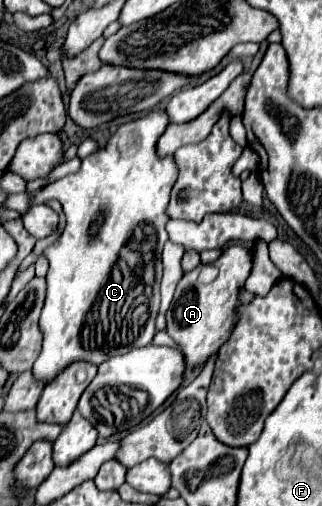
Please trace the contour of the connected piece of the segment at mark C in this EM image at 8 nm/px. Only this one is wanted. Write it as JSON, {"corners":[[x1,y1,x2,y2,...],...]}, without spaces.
{"corners":[[150,111,144,117,120,125,106,147,82,159,82,167,76,173,46,185,36,196,31,196,30,207,58,199,66,215,64,233,44,251,50,261,50,269,46,275,46,301,40,315,40,331,44,337,42,353,32,367,36,381,52,381,76,361,100,365,114,355,128,353,130,349,144,347,152,341,160,305,160,253,168,241,164,227,170,217,166,207,172,183,178,175,172,157,156,157,156,141,168,123,166,111]]}

